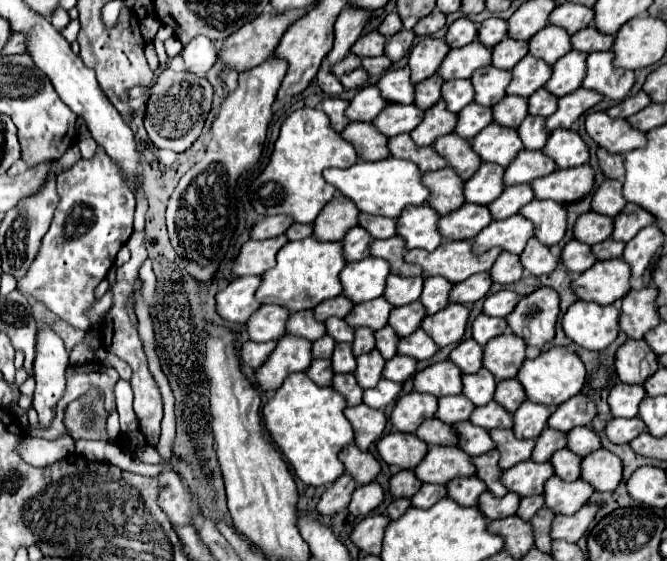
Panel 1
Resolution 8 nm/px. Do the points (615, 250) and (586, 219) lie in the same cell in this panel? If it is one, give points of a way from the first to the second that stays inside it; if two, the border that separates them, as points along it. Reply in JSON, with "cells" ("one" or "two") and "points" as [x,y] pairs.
{"cells":"two","points":[[591,247],[594,244],[604,242],[604,240],[607,240],[611,237]]}

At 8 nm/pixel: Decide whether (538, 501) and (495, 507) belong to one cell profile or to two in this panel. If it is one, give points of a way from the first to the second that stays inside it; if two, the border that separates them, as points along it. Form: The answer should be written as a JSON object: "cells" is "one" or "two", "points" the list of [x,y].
{"cells":"two","points":[[517,515],[521,497]]}

